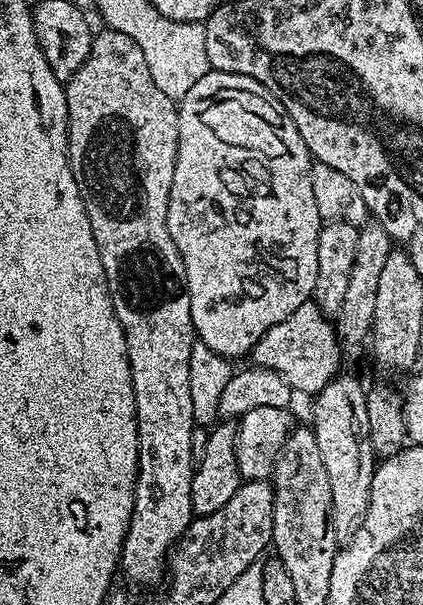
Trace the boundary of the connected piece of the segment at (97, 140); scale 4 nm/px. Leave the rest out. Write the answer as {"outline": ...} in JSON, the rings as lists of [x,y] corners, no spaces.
{"outline":[[[107,28],[101,29],[92,39],[92,47],[90,48],[88,55],[86,56],[84,63],[78,67],[72,76],[68,78],[68,81],[64,87],[64,95],[66,96],[66,112],[68,113],[68,163],[70,168],[74,172],[74,180],[78,184],[80,189],[80,195],[84,201],[84,207],[86,208],[86,216],[90,220],[90,228],[94,232],[94,240],[98,244],[98,256],[102,260],[102,268],[104,269],[104,275],[108,281],[108,291],[112,297],[112,303],[114,304],[114,312],[118,316],[118,320],[122,324],[122,332],[126,336],[126,348],[128,349],[128,363],[130,364],[130,372],[132,373],[132,387],[134,388],[134,404],[136,405],[136,423],[138,424],[138,476],[136,477],[136,491],[134,492],[134,512],[130,516],[130,528],[126,532],[124,537],[124,547],[120,550],[120,560],[118,563],[119,569],[124,570],[124,574],[132,582],[137,582],[140,586],[152,586],[155,582],[160,582],[164,578],[164,568],[166,572],[166,563],[169,561],[170,555],[173,553],[174,547],[179,543],[180,537],[183,536],[187,530],[188,526],[193,520],[192,505],[190,504],[190,492],[192,491],[192,472],[194,469],[194,463],[192,457],[190,456],[190,436],[192,435],[192,430],[197,426],[196,420],[194,418],[193,401],[190,400],[190,354],[191,348],[198,341],[196,336],[196,329],[192,323],[192,317],[190,316],[190,296],[188,295],[188,289],[184,286],[184,265],[182,264],[182,256],[178,252],[178,248],[174,248],[174,240],[170,240],[170,232],[166,228],[166,208],[168,207],[168,201],[170,200],[170,184],[174,178],[174,164],[176,163],[176,152],[178,150],[178,106],[177,103],[170,96],[166,96],[166,92],[162,92],[162,88],[158,88],[158,84],[154,84],[154,76],[150,76],[150,67],[146,65],[146,56],[142,56],[142,48],[138,48],[138,44],[134,44],[134,40],[130,40],[130,36],[126,36],[122,32],[117,30],[110,30]]]}

